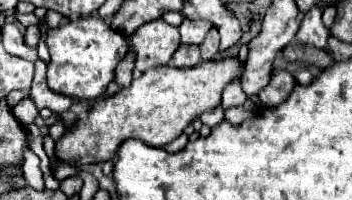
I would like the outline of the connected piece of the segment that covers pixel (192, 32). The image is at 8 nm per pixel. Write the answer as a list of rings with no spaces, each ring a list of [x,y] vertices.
[[[185,18],[183,24],[179,26],[181,32],[181,42],[183,44],[201,44],[205,34],[209,32],[211,24],[209,22],[201,22],[201,20],[189,20]]]

